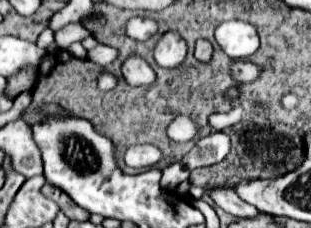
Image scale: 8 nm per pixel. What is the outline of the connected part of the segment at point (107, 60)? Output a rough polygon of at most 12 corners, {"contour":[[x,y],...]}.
{"contour":[[97,44],[87,58],[103,68],[117,58],[117,50]]}

